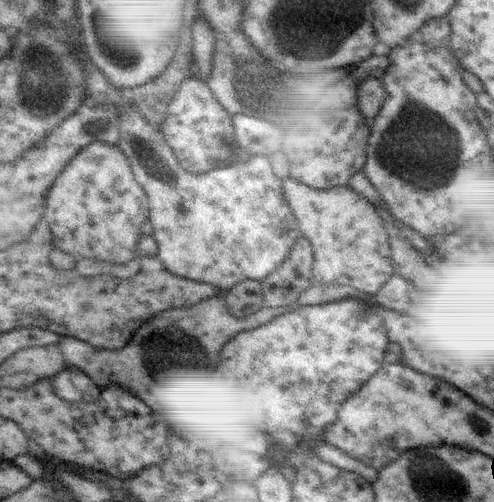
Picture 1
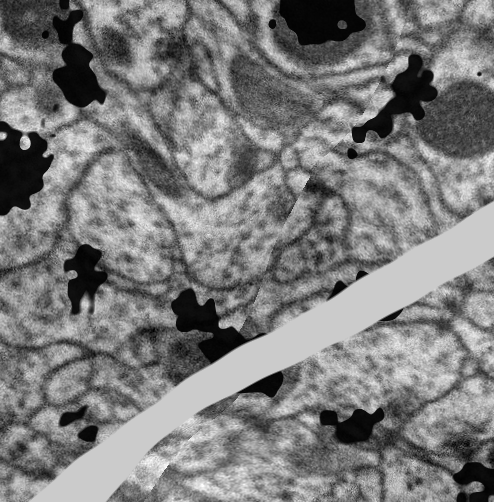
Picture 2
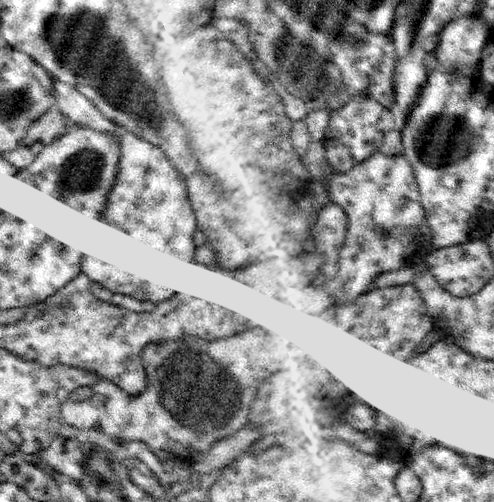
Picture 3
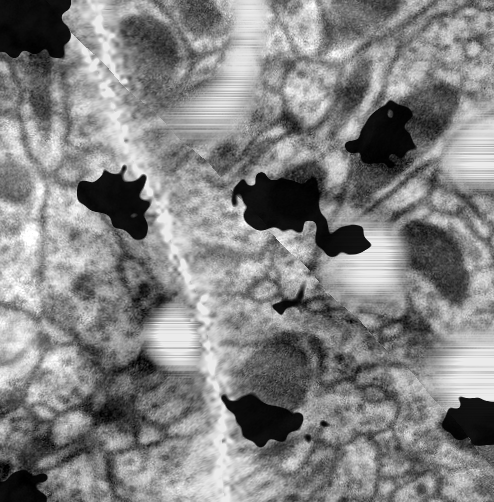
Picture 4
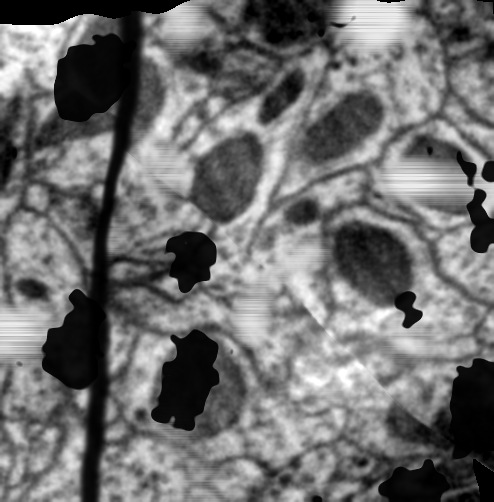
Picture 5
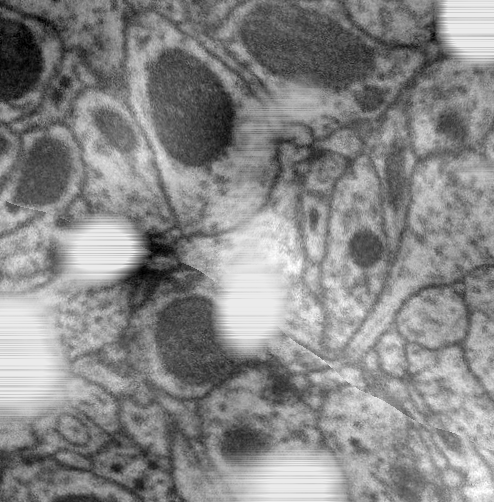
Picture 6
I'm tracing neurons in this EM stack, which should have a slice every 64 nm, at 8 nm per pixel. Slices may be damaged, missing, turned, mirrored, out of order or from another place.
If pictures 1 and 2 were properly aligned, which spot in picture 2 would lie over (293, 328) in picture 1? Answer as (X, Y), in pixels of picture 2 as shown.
(370, 338)

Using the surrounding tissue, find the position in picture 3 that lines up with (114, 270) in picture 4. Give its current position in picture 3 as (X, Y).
(354, 218)

